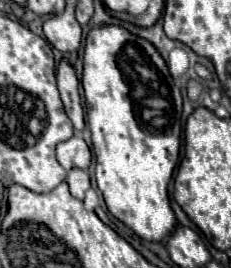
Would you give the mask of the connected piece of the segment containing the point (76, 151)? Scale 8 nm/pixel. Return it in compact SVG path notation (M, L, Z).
M70 137L68 141L62 141L58 147L56 147L56 157L58 157L58 163L70 171L74 167L78 169L88 169L90 161L92 161L92 153L88 149L88 145L84 143L82 137Z

